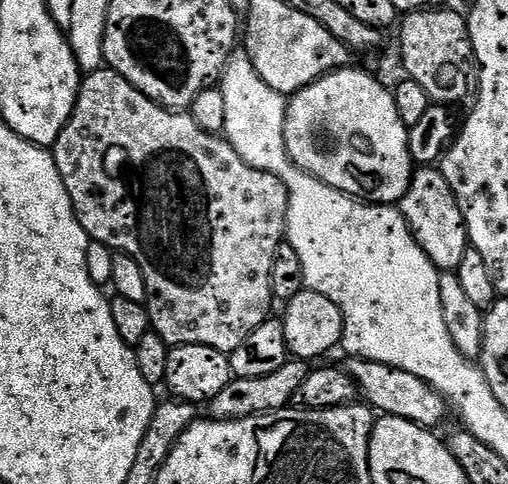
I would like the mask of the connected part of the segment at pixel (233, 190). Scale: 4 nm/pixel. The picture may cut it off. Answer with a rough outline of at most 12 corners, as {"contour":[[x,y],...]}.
{"contour":[[108,66],[51,151],[165,344],[275,304],[289,191]]}

